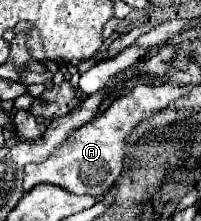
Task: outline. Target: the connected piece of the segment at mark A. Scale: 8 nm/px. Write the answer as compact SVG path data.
M136 83L128 91L116 95L108 109L94 117L88 125L84 125L72 139L56 151L56 155L48 157L44 163L38 165L28 165L26 167L26 177L24 177L24 189L30 191L38 183L52 183L60 185L66 191L72 191L76 195L94 195L102 197L112 183L120 177L122 173L122 161L128 151L128 141L126 137L134 131L138 123L148 119L150 115L160 113L166 109L170 103L180 99L180 85L174 83L160 83L160 85L150 85L150 83Z

